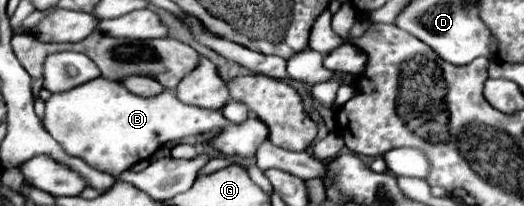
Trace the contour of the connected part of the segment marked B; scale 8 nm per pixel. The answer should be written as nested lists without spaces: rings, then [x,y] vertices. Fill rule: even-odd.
[[[103,77],[87,81],[71,91],[51,95],[45,103],[43,127],[69,155],[113,175],[149,159],[165,143],[187,135],[221,131],[211,141],[215,151],[241,159],[253,157],[255,149],[263,143],[263,137],[267,137],[267,125],[259,119],[247,119],[241,125],[233,125],[221,115],[221,111],[183,104],[177,99],[175,89],[165,89],[157,97],[143,98],[129,92],[121,83]]]

